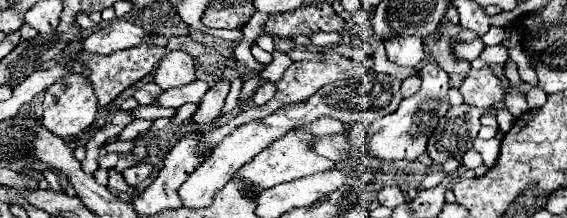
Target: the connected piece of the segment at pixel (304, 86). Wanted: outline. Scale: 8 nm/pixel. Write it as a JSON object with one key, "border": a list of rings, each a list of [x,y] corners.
{"border":[[[335,44],[331,48],[325,48],[325,52],[321,52],[323,58],[321,60],[301,60],[301,62],[293,62],[281,76],[279,82],[275,82],[275,96],[263,104],[263,106],[253,106],[245,112],[241,112],[239,116],[235,116],[231,122],[227,122],[225,126],[219,126],[211,132],[207,132],[203,136],[203,144],[215,148],[227,134],[231,134],[237,126],[245,124],[245,122],[251,122],[251,120],[261,120],[265,116],[269,116],[271,112],[275,112],[277,108],[281,106],[287,106],[287,104],[293,104],[293,102],[303,102],[307,100],[309,96],[313,96],[321,86],[325,84],[331,84],[331,82],[337,82],[337,80],[345,80],[345,78],[351,78],[351,76],[361,76],[369,70],[373,70],[373,58],[369,54],[365,54],[359,46],[349,46],[349,44]]]}

